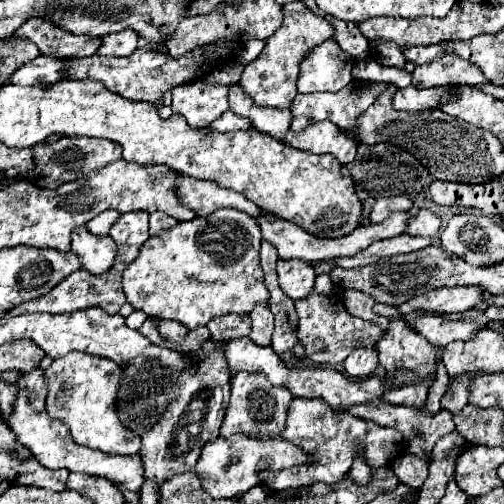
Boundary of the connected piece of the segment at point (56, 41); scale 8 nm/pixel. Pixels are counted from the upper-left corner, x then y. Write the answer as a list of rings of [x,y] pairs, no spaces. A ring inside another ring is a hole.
[[[31,17],[29,21],[25,21],[25,25],[21,25],[21,29],[13,33],[13,37],[29,39],[39,47],[41,55],[53,55],[61,59],[95,55],[101,45],[99,37],[91,37],[91,35],[75,37],[69,31],[39,17]]]

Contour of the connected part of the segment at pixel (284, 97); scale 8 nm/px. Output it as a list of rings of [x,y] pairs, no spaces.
[[[295,1],[295,3],[287,3],[283,7],[283,25],[277,29],[277,33],[273,33],[273,37],[267,39],[265,49],[261,51],[261,55],[251,61],[239,81],[239,87],[253,99],[255,105],[259,107],[275,107],[275,109],[289,109],[295,95],[297,95],[297,77],[299,77],[299,65],[301,65],[301,57],[305,57],[305,53],[309,49],[313,49],[315,45],[321,45],[321,41],[333,39],[335,29],[333,25],[321,17],[315,15],[313,11],[309,11],[303,1]]]

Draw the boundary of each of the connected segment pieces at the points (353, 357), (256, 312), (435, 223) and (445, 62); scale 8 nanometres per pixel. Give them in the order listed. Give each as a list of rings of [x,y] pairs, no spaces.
[[[355,349],[343,363],[345,371],[353,379],[365,379],[369,377],[379,365],[377,351],[375,349]]]
[[[257,305],[257,309],[253,309],[253,313],[249,313],[249,317],[253,319],[253,331],[249,335],[251,341],[255,341],[257,345],[271,345],[271,333],[273,333],[273,313],[269,311],[267,305]]]
[[[419,209],[417,217],[413,217],[405,229],[405,233],[409,235],[419,235],[419,237],[437,237],[439,231],[441,231],[441,225],[443,221],[431,213],[429,209]]]
[[[443,53],[437,61],[419,65],[413,73],[413,87],[429,89],[429,87],[443,87],[443,85],[485,85],[489,83],[481,69],[471,61],[457,57],[457,53]]]

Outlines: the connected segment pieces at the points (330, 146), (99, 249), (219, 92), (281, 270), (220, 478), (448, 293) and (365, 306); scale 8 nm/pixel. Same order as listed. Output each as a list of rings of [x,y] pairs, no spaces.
[[[319,121],[317,125],[309,125],[301,133],[287,131],[283,141],[295,149],[309,153],[331,153],[339,159],[341,165],[349,165],[355,159],[357,145],[331,121]]]
[[[77,227],[73,231],[71,249],[79,255],[83,269],[87,269],[89,273],[109,271],[117,257],[115,241],[109,235],[97,237],[97,235],[91,235],[85,227]]]
[[[193,81],[175,89],[173,111],[185,113],[191,127],[209,127],[229,109],[229,85]]]
[[[277,261],[279,285],[291,299],[303,299],[315,285],[315,271],[307,261]]]
[[[233,435],[229,439],[219,437],[217,441],[207,443],[201,449],[201,457],[197,461],[197,477],[203,485],[203,489],[213,497],[213,499],[233,499],[245,495],[249,489],[261,485],[261,471],[283,471],[291,469],[295,465],[311,465],[313,457],[299,449],[297,445],[277,437],[277,439],[251,439],[245,435]]]
[[[439,287],[421,297],[413,297],[405,301],[399,311],[403,315],[413,311],[429,311],[429,313],[463,313],[473,309],[483,297],[479,287]]]
[[[345,289],[343,291],[343,303],[347,307],[347,311],[355,317],[361,317],[365,321],[371,321],[371,323],[377,323],[381,327],[387,327],[389,325],[389,319],[387,317],[379,317],[371,311],[371,307],[375,305],[373,297],[369,297],[367,293],[361,293],[361,291],[353,291],[353,289]]]

